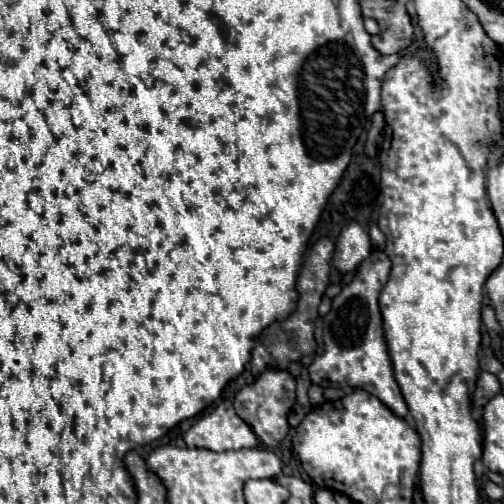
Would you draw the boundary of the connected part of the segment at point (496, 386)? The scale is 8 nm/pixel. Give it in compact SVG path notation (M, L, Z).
M481 372L479 380L477 380L475 394L473 394L473 406L475 406L477 410L483 408L495 394L499 394L499 390L501 390L499 380L497 380L491 372Z

